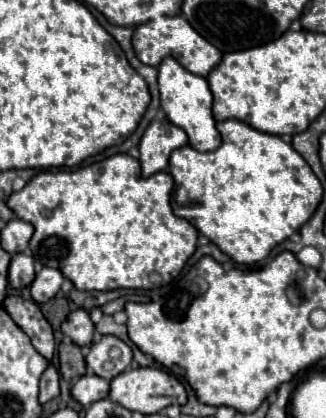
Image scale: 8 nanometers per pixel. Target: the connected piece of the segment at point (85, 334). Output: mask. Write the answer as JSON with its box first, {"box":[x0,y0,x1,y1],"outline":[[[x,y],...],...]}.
{"box":[62,309,94,345],"outline":[[[76,309],[68,315],[68,319],[62,323],[62,333],[68,335],[76,345],[90,345],[94,337],[94,323],[90,321],[88,311]]]}

